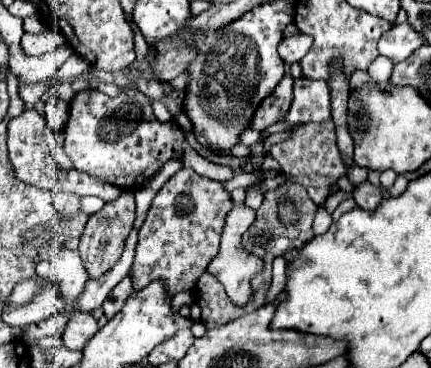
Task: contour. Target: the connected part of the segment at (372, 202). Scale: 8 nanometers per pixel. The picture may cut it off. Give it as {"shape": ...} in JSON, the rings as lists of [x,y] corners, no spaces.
{"shape":[[[363,181],[353,189],[353,197],[363,209],[375,209],[381,201],[381,189],[371,181]]]}

